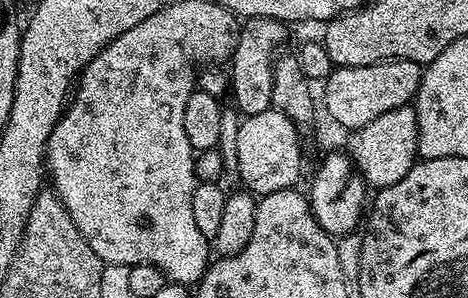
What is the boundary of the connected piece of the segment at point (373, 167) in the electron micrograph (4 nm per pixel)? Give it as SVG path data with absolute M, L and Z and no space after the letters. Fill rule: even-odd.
M414 106L398 107L389 113L381 113L381 117L369 121L369 125L354 128L350 135L351 140L348 141L346 150L368 188L397 185L397 181L401 181L401 177L405 177L405 173L409 173L409 169L413 169L419 159L417 113Z

